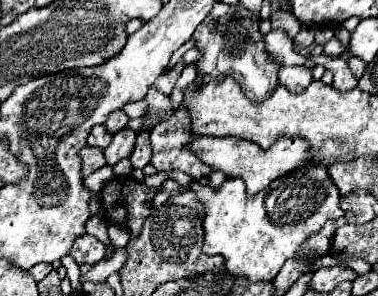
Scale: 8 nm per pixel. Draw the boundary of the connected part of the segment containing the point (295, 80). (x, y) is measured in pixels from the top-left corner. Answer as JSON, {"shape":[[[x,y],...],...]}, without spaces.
{"shape":[[[281,66],[279,68],[279,82],[289,90],[305,90],[311,82],[311,70],[307,66]]]}

